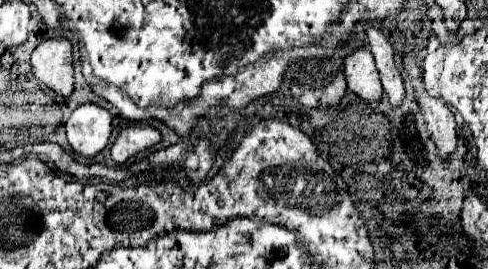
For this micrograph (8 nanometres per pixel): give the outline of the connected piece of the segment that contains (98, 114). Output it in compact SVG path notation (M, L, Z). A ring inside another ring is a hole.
M95 103L79 105L67 121L67 141L73 153L83 159L99 155L107 147L111 131L109 111Z

